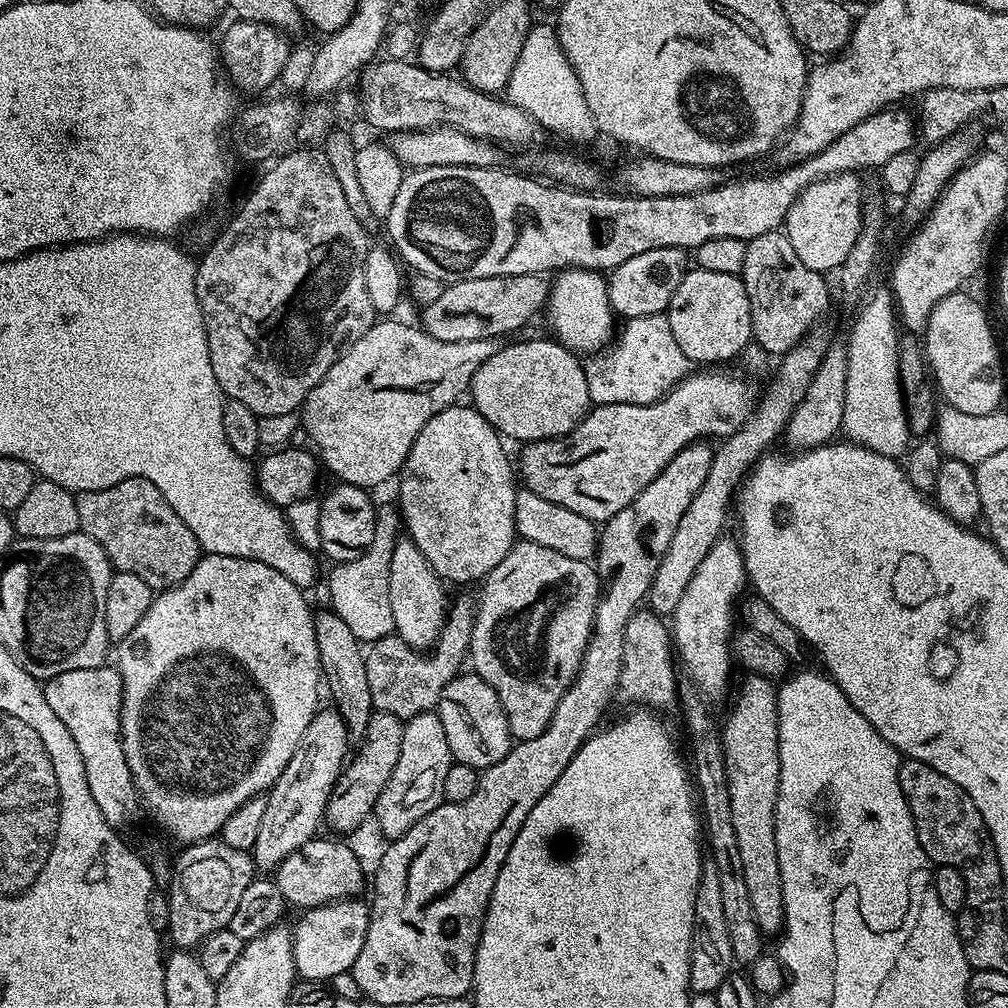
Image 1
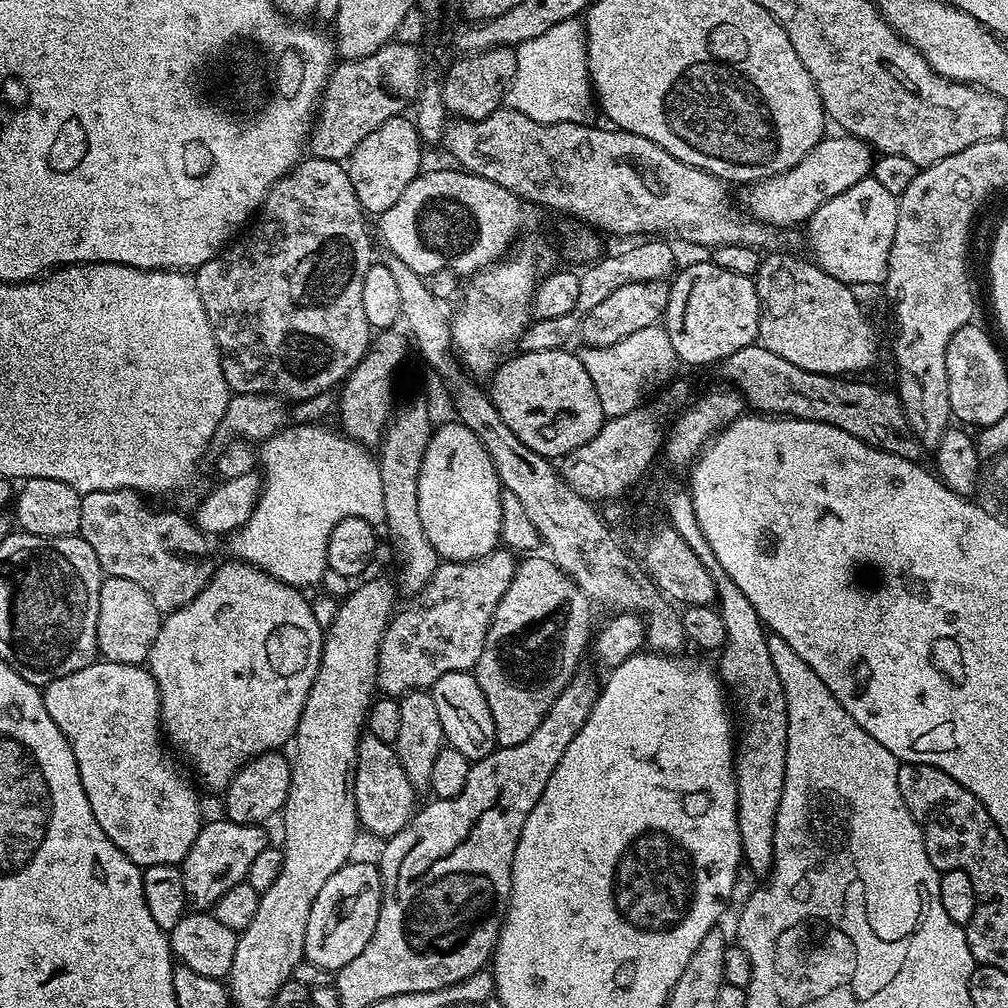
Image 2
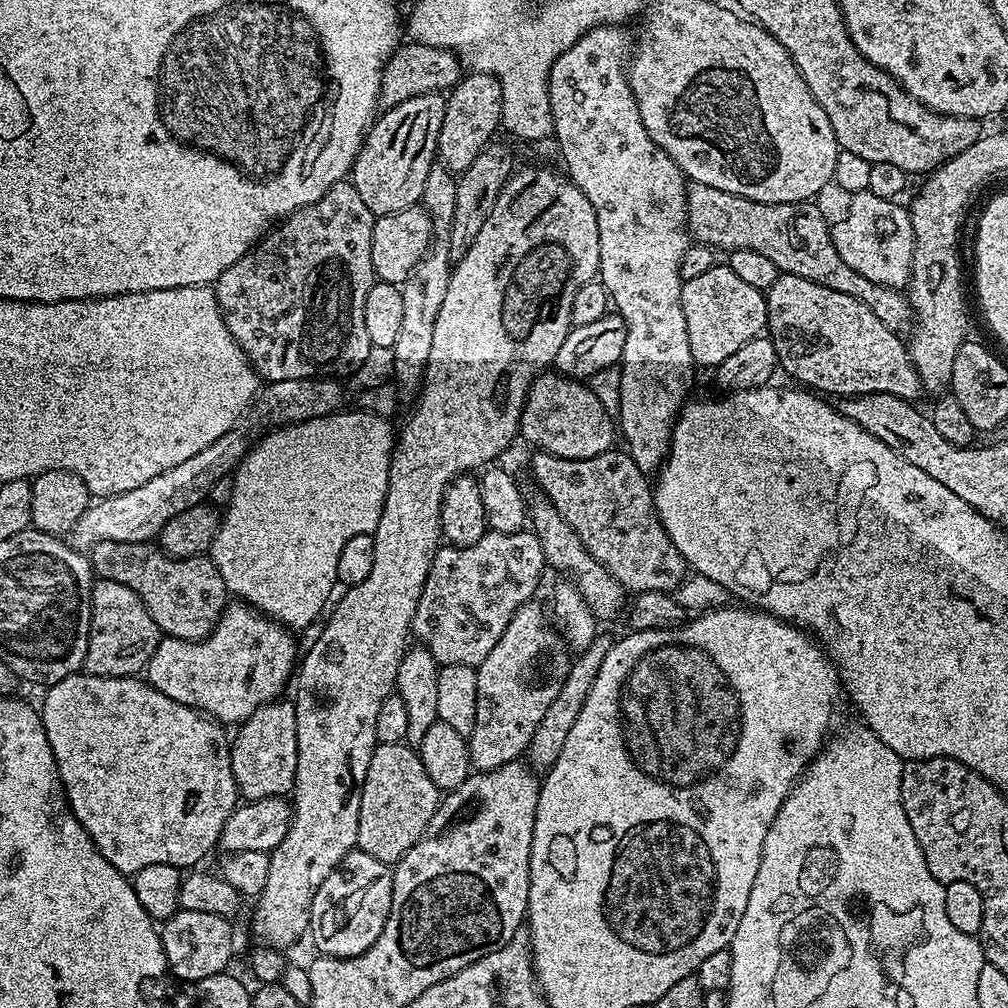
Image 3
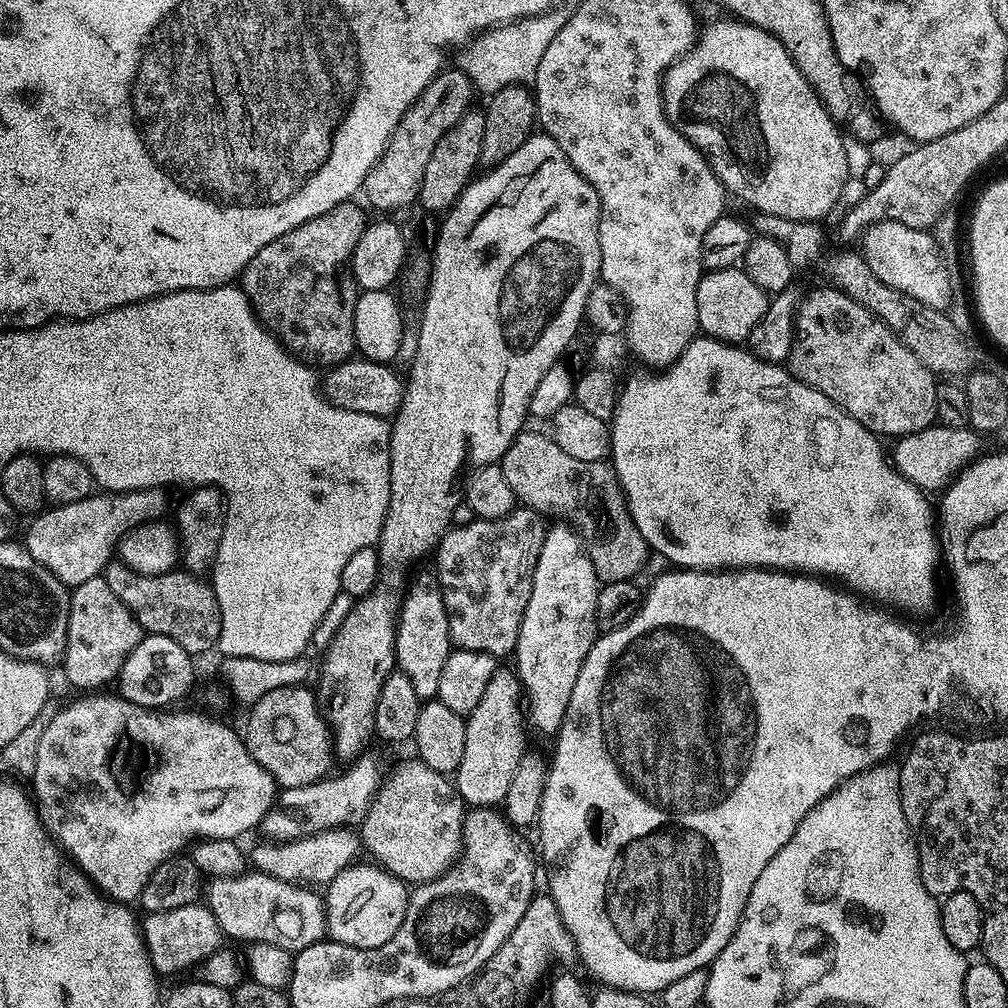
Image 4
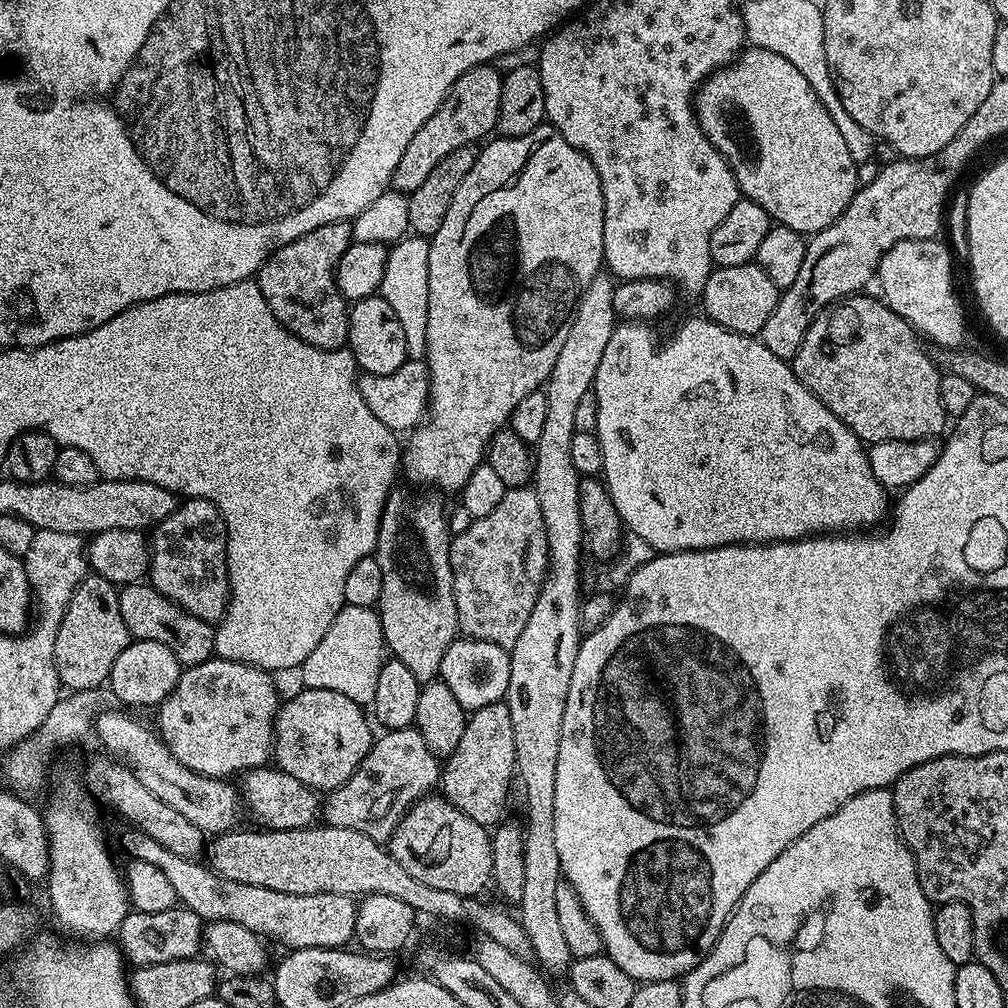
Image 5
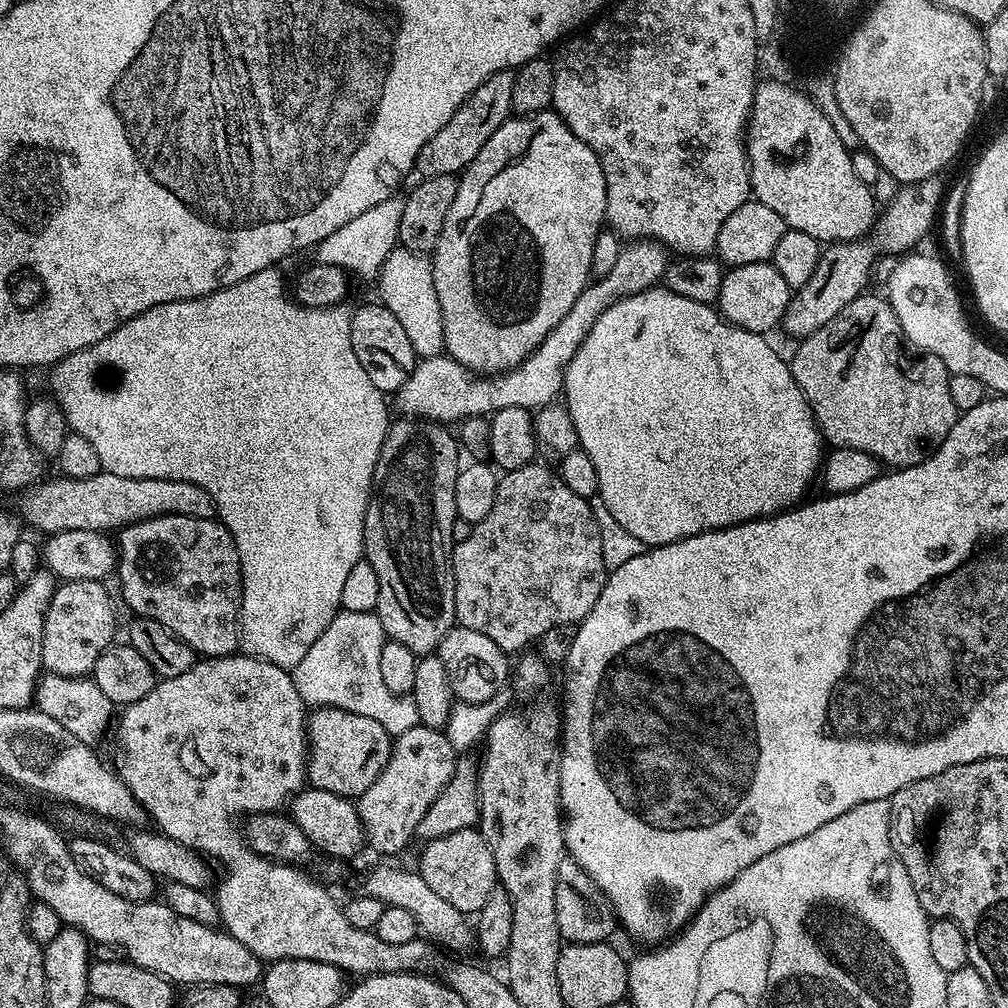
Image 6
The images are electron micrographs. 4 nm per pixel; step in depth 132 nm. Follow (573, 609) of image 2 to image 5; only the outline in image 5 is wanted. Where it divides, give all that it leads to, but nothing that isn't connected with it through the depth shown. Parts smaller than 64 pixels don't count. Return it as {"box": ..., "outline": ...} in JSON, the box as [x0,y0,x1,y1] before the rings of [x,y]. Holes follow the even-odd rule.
{"box":[442,703,516,826],"outline":[[[507,703],[482,706],[471,713],[466,722],[466,730],[462,730],[462,742],[458,742],[458,750],[450,754],[442,764],[442,795],[449,800],[466,818],[474,818],[474,822],[485,826],[495,826],[505,819],[504,807],[508,804],[508,787],[516,776],[516,755],[514,754],[514,726],[510,723],[510,710]]]}

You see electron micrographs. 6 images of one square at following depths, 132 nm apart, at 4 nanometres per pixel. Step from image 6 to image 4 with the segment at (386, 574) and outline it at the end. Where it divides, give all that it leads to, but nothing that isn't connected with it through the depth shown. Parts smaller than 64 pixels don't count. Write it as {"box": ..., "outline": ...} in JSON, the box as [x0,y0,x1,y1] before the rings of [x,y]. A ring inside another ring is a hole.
{"box":[396,583,453,702],"outline":[[[409,583],[396,622],[396,668],[410,678],[410,686],[414,686],[414,694],[418,694],[421,702],[437,699],[438,678],[442,678],[442,666],[446,666],[446,658],[453,650],[440,585]]]}

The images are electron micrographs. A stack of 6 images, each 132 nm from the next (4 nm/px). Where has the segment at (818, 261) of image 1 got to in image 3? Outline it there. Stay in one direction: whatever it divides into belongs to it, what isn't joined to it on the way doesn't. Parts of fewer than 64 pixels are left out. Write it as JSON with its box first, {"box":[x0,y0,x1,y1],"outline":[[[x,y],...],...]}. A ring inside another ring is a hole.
{"box":[831,191,914,289],"outline":[[[870,191],[857,192],[850,202],[850,210],[842,222],[831,225],[832,241],[842,254],[842,262],[847,262],[858,274],[870,278],[870,282],[907,289],[912,273],[914,258],[914,230],[907,207],[895,199],[878,198]]]}

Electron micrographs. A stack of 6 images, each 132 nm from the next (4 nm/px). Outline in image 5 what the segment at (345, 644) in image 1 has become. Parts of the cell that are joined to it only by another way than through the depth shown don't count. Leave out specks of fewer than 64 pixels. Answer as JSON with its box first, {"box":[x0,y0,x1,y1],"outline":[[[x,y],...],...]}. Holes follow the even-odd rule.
{"box":[390,794,492,898],"outline":[[[429,794],[408,809],[390,841],[392,856],[408,874],[427,886],[465,898],[476,898],[492,879],[492,838],[483,824],[466,818],[440,794]]]}

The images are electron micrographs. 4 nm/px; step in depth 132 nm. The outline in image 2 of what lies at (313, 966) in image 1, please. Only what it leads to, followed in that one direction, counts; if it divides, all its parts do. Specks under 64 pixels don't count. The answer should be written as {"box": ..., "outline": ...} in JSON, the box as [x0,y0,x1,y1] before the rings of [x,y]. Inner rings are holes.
{"box":[304,863,384,973],"outline":[[[356,863],[343,864],[334,874],[330,874],[326,886],[322,886],[318,898],[314,898],[314,906],[310,906],[310,922],[306,922],[304,960],[332,973],[339,972],[342,966],[346,966],[346,962],[358,958],[358,954],[362,954],[362,950],[366,950],[366,942],[370,942],[370,938],[374,934],[374,926],[378,922],[380,913],[380,903],[384,893],[384,887],[380,881],[380,869],[375,863]]]}

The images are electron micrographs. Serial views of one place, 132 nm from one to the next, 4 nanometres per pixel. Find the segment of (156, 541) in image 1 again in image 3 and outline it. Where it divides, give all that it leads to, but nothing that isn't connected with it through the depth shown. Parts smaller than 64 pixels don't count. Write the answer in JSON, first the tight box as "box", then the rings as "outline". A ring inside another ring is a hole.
{"box":[90,541,230,640],"outline":[[[108,541],[98,542],[91,548],[90,563],[99,579],[130,586],[130,590],[142,598],[146,610],[150,610],[150,618],[154,618],[161,633],[174,640],[207,638],[230,600],[218,566],[207,555],[175,560],[152,542]]]}

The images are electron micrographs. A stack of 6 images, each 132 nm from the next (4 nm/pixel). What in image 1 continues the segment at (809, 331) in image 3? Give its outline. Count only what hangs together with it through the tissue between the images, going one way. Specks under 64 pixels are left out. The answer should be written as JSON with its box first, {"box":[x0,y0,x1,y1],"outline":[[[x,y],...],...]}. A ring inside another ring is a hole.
{"box":[742,231,828,358],"outline":[[[783,231],[758,234],[758,238],[746,243],[746,262],[742,279],[746,286],[746,294],[750,298],[750,322],[752,323],[752,339],[764,349],[765,353],[779,358],[799,344],[803,336],[807,336],[813,328],[821,323],[820,315],[828,308],[828,284],[821,273],[810,270],[804,265],[798,254],[794,254],[794,246],[790,246]]]}

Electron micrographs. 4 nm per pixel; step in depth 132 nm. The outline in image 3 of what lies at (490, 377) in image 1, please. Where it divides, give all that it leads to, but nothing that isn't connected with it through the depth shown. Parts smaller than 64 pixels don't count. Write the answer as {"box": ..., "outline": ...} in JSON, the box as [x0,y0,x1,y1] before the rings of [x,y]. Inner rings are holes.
{"box":[519,374,614,458],"outline":[[[541,374],[532,381],[520,415],[519,435],[525,436],[533,449],[558,458],[594,458],[613,447],[612,432],[614,436],[613,416],[598,402],[587,383],[559,374]]]}

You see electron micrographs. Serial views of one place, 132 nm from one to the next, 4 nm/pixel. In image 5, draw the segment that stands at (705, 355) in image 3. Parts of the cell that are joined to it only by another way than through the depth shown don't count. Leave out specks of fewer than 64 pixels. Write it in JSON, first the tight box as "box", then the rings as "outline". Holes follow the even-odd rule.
{"box":[702,262,781,336],"outline":[[[755,262],[742,266],[713,267],[702,293],[703,315],[731,332],[756,336],[762,326],[766,326],[766,318],[774,314],[774,306],[778,306],[780,293],[781,289],[770,282],[766,270],[762,270]]]}

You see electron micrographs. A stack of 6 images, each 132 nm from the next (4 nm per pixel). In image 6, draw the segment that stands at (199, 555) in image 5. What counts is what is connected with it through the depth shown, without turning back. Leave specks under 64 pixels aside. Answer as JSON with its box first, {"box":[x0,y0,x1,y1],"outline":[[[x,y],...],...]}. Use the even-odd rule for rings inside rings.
{"box":[118,516,240,658],"outline":[[[159,516],[143,520],[129,528],[119,529],[118,577],[120,592],[133,608],[136,616],[149,616],[191,646],[192,651],[204,658],[231,656],[240,642],[240,559],[236,543],[219,519],[203,520],[185,516]]]}

